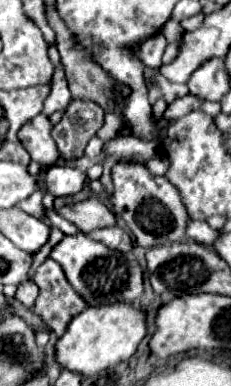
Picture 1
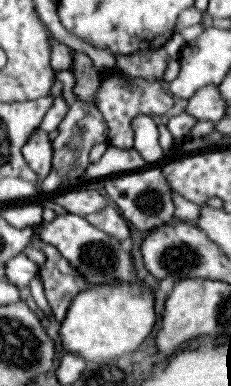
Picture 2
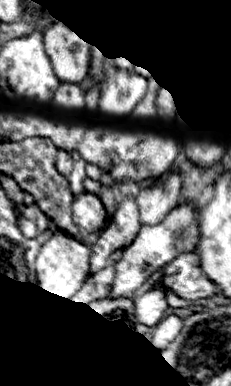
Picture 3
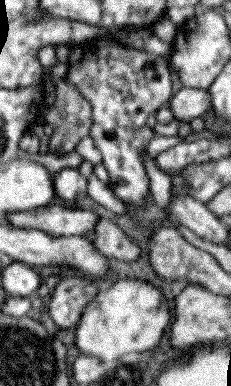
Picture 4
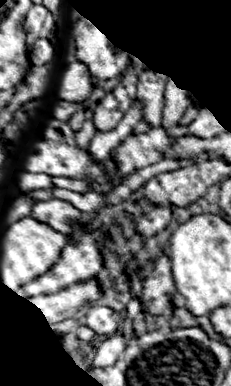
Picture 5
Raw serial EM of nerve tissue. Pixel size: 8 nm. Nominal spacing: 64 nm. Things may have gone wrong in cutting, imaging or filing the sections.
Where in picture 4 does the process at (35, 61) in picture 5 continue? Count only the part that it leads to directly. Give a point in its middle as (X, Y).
(164, 29)

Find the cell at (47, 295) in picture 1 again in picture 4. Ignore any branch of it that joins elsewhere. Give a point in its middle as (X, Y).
(72, 296)

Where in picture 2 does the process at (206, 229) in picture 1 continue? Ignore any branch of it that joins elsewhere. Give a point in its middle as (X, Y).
(184, 210)

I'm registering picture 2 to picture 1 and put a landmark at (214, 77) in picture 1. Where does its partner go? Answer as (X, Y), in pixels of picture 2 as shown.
(217, 92)

